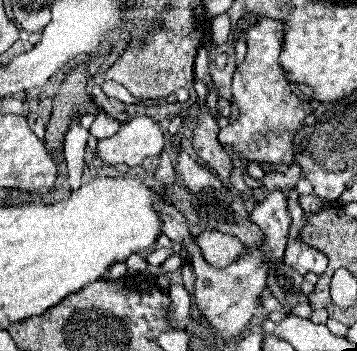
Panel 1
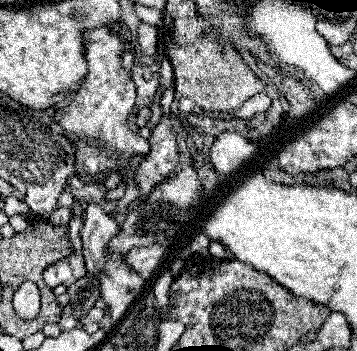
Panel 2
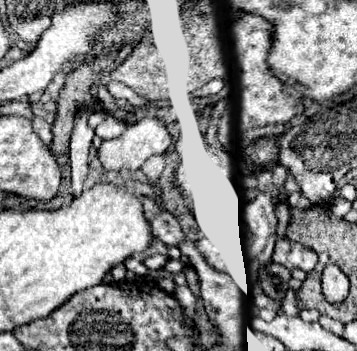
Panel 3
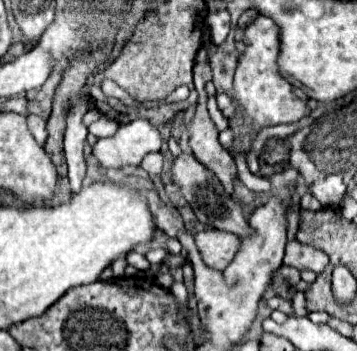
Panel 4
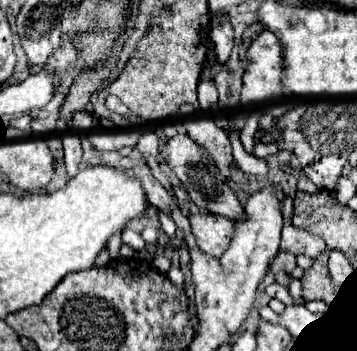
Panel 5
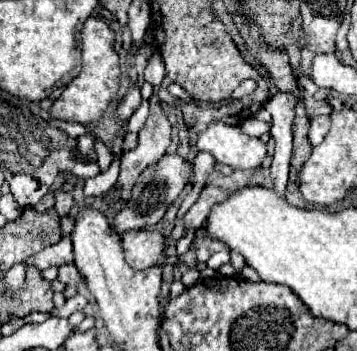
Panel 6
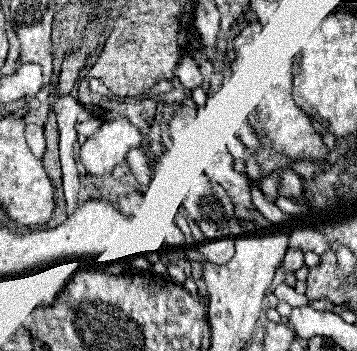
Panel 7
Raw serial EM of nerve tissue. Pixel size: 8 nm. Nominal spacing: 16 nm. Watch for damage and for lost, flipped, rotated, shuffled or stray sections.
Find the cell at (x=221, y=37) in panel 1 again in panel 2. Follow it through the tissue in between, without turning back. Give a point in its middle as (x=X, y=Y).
(x=147, y=36)

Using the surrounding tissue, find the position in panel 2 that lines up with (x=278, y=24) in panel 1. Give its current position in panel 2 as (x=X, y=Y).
(x=88, y=33)

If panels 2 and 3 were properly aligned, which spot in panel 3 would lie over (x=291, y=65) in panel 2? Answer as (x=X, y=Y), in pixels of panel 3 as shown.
(x=81, y=57)

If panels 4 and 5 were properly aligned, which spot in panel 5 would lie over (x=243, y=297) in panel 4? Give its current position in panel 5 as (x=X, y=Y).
(x=240, y=285)

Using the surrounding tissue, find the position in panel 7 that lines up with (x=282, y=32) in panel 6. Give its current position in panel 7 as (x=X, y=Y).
(x=68, y=36)

